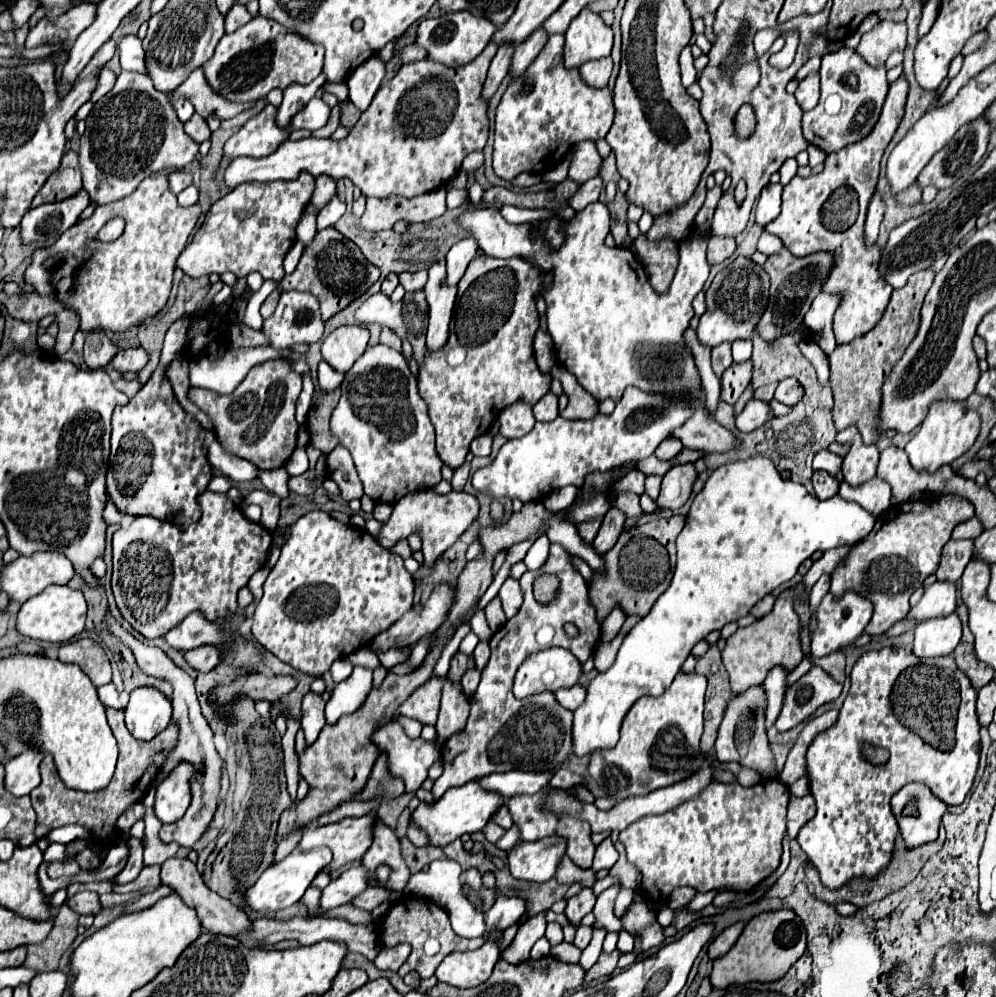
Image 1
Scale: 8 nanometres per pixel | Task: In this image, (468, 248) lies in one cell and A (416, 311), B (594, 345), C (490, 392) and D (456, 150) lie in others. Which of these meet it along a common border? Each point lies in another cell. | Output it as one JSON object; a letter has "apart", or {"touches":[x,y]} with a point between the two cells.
{"A":"apart","B":{"touches":[476,240]},"C":{"touches":[465,270]},"D":"apart"}

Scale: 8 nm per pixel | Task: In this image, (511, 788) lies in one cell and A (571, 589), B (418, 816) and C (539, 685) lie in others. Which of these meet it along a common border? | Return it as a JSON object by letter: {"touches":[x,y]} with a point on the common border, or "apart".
{"A":{"touches":[517,769]},"B":{"touches":[491,790]},"C":"apart"}

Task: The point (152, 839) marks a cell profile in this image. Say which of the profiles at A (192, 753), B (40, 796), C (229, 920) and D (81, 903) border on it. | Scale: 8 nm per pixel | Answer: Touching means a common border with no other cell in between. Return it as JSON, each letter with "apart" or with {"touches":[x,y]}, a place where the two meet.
{"A":{"touches":[168,842]},"B":{"touches":[144,792]},"C":{"touches":[167,858]},"D":"apart"}

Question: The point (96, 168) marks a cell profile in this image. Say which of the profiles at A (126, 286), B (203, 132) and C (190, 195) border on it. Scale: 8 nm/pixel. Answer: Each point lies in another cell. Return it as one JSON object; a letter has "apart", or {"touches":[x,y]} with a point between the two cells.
{"A":{"touches":[128,194]},"B":{"touches":[188,136]},"C":"apart"}

